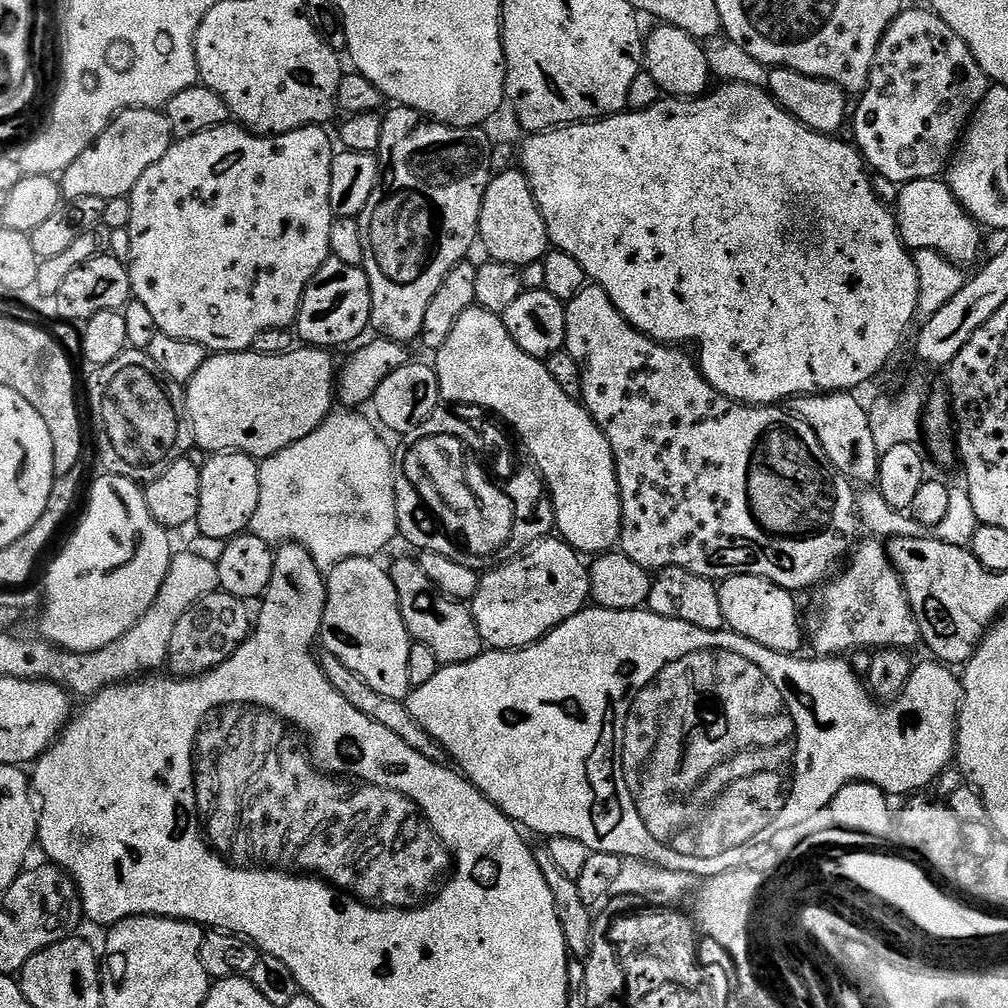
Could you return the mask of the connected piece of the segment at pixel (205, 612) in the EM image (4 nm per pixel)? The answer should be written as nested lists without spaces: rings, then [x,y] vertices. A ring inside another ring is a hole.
[[[214,591],[198,598],[178,622],[174,635],[170,637],[170,654],[167,667],[177,678],[204,676],[217,668],[226,658],[234,654],[248,641],[254,627],[253,613],[248,613],[249,605],[228,592]]]

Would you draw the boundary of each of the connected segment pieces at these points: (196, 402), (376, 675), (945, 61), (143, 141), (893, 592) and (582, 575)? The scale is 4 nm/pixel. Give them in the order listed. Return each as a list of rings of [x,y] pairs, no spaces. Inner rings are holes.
[[[296,346],[286,354],[274,354],[273,356],[263,356],[262,353],[251,350],[246,352],[217,352],[209,355],[208,359],[202,362],[202,366],[198,366],[198,374],[194,374],[194,378],[190,378],[190,382],[186,386],[186,392],[188,392],[188,397],[186,397],[188,421],[192,424],[192,439],[195,447],[197,449],[201,448],[204,454],[244,452],[247,456],[261,461],[268,456],[278,454],[278,450],[286,450],[286,446],[294,446],[294,442],[302,442],[302,438],[306,438],[306,434],[314,434],[314,430],[318,430],[318,426],[322,426],[324,419],[332,415],[334,405],[337,403],[338,364],[336,368],[335,362],[332,361],[332,356],[333,353],[331,351],[311,346]]]
[[[350,558],[330,569],[326,576],[328,597],[319,639],[322,644],[324,640],[323,651],[346,662],[370,690],[378,690],[386,698],[407,701],[413,686],[406,665],[410,662],[414,641],[402,618],[392,573],[380,562],[376,558]]]
[[[924,6],[905,7],[881,38],[868,85],[859,97],[860,105],[857,108],[855,105],[850,120],[850,128],[852,124],[852,132],[856,135],[855,147],[860,149],[860,155],[877,177],[885,176],[895,186],[915,180],[935,180],[949,167],[965,129],[989,87],[988,76],[982,66],[978,66],[970,46],[966,46],[950,26],[946,26],[939,14]]]
[[[127,108],[119,112],[106,126],[106,130],[89,148],[82,150],[59,177],[60,190],[65,201],[78,198],[113,200],[131,197],[138,178],[160,161],[173,146],[170,122],[163,111],[155,108]]]
[[[868,538],[865,544],[857,543],[843,567],[819,592],[812,613],[806,616],[806,636],[810,644],[812,640],[817,657],[839,657],[855,648],[911,650],[921,643],[920,627],[912,618],[904,584],[888,557],[887,547],[879,539]]]
[[[552,539],[541,540],[523,556],[481,575],[470,607],[478,634],[489,649],[511,650],[535,644],[562,622],[583,612],[589,603],[592,594],[589,565],[583,564],[581,553],[563,539]]]

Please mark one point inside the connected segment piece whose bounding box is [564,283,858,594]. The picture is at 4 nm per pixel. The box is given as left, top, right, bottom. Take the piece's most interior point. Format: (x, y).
(722, 489)

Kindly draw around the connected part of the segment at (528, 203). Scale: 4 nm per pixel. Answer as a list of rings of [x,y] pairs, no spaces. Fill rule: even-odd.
[[[513,166],[505,172],[497,171],[488,183],[486,194],[480,207],[479,243],[484,244],[487,255],[498,262],[523,266],[543,260],[550,248],[546,222],[538,210],[534,190],[528,175],[519,167]]]

